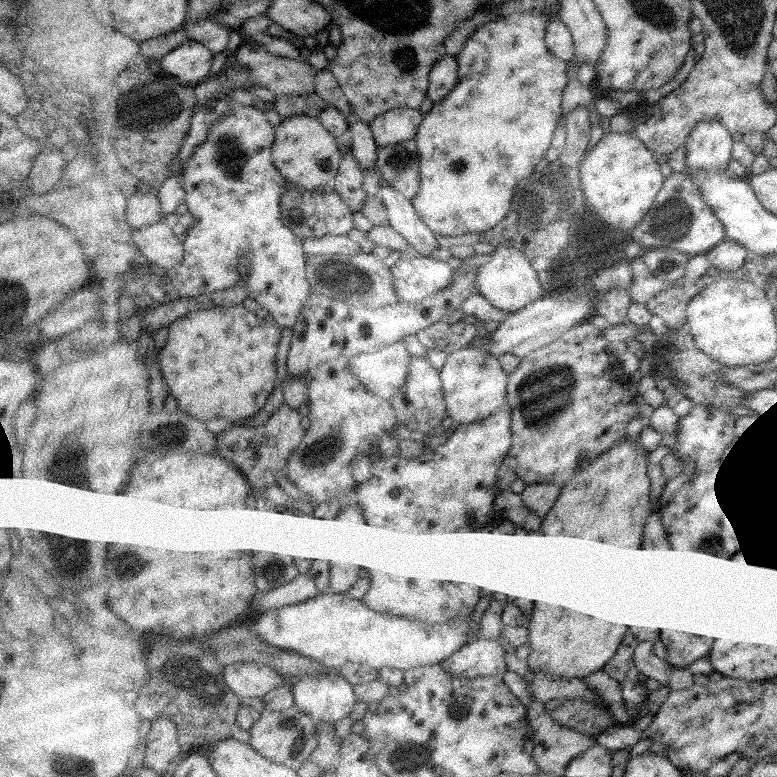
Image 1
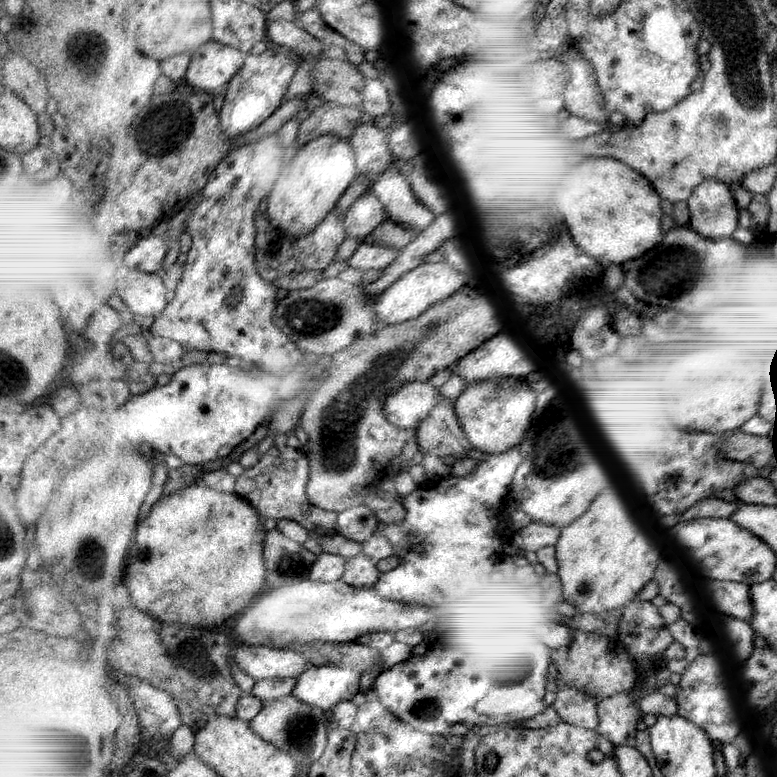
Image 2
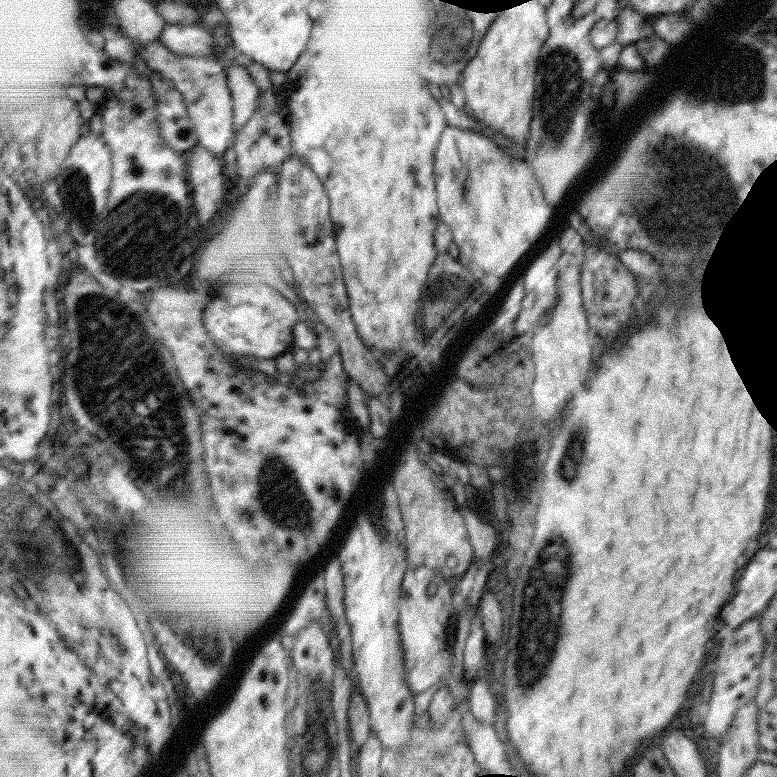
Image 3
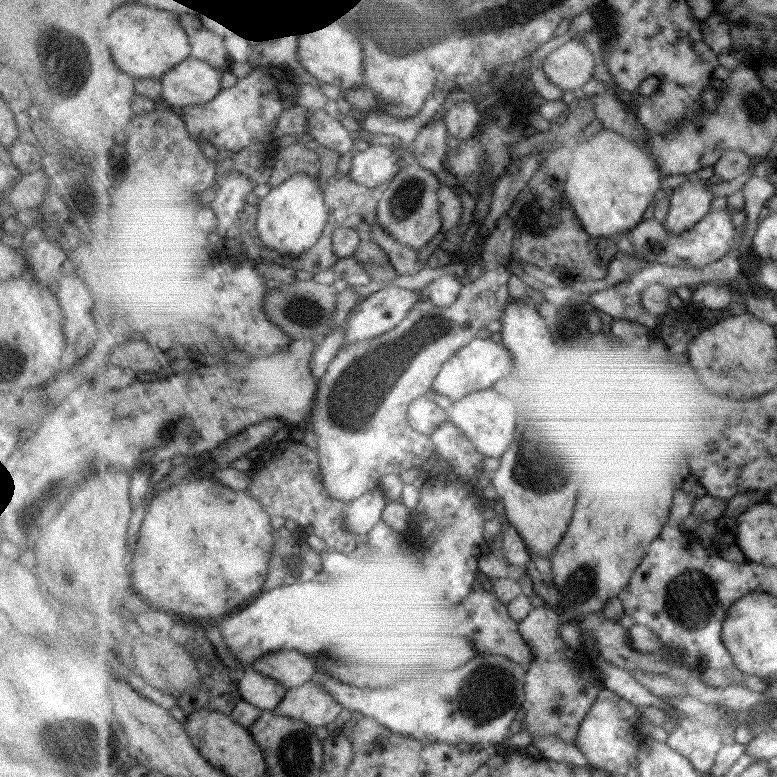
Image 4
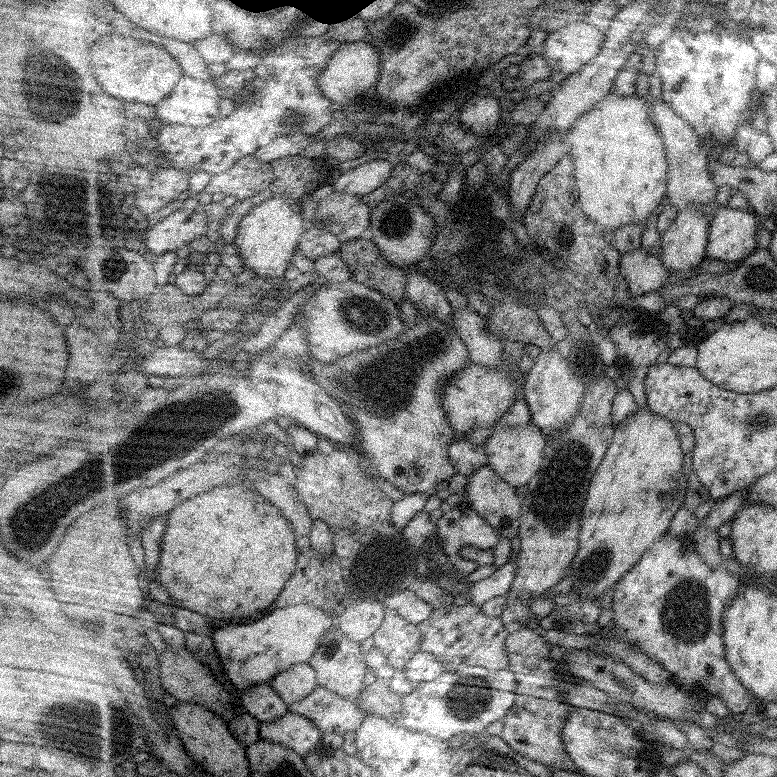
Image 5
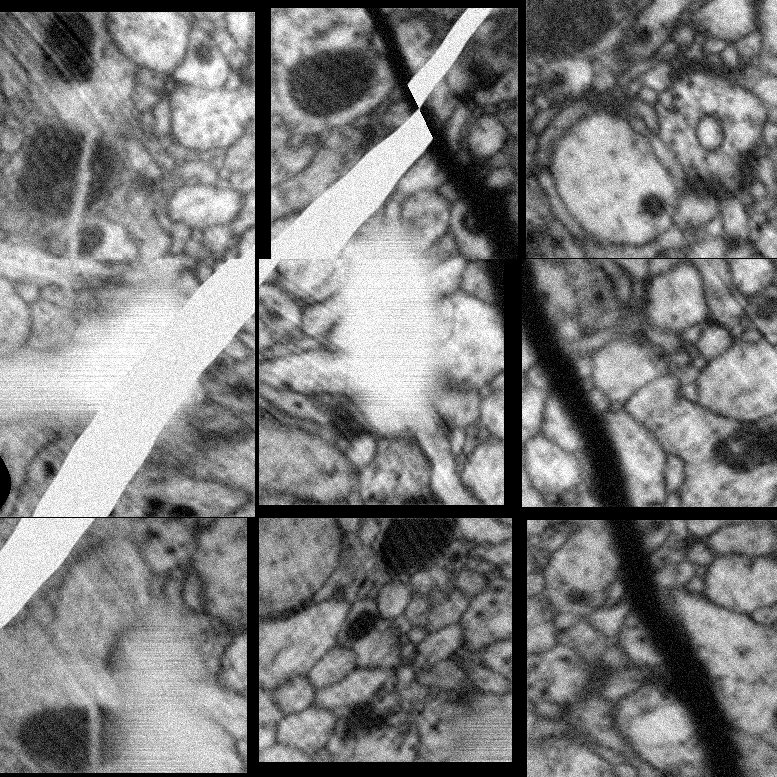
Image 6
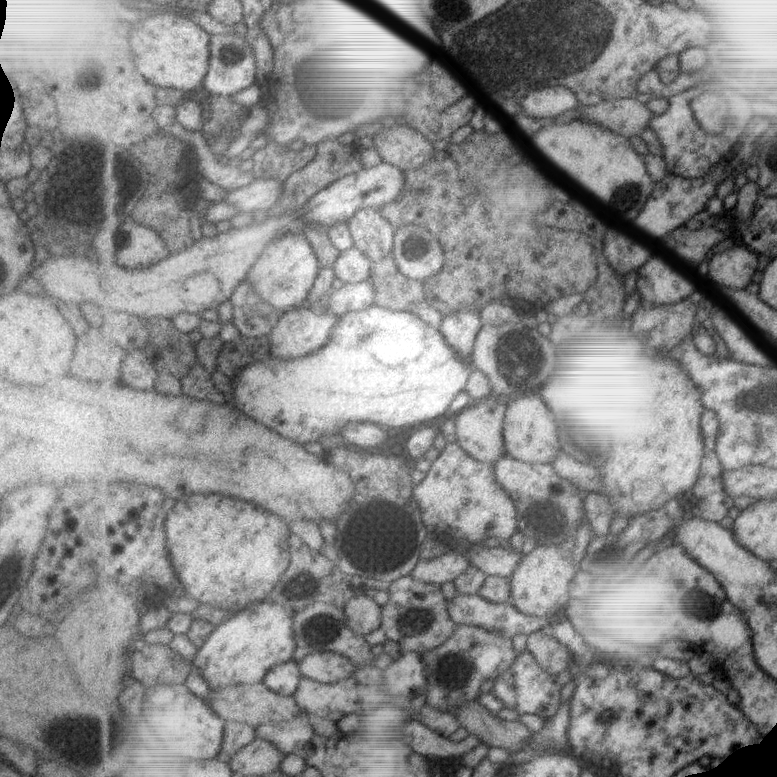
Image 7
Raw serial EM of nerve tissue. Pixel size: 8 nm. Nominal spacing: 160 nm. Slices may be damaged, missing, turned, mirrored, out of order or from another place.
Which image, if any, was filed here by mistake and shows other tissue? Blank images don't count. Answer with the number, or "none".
3

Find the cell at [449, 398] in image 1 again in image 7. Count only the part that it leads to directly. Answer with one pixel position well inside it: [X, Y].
[531, 433]

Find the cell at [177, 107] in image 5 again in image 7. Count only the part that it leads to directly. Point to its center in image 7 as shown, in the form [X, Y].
[234, 68]

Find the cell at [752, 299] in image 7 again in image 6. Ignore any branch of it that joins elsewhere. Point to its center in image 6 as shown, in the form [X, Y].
[729, 309]

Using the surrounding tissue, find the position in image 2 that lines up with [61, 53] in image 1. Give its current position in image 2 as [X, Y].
[84, 80]

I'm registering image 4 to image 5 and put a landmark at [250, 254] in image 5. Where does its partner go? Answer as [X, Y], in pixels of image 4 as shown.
[271, 261]

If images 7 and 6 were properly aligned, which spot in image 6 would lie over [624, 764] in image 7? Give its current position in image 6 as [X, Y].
[673, 770]

